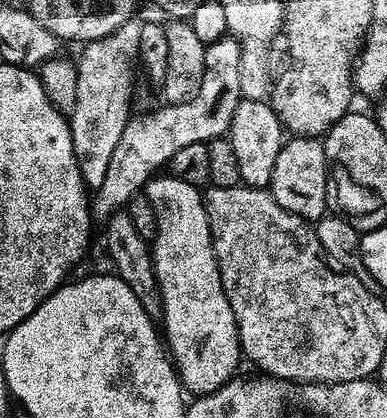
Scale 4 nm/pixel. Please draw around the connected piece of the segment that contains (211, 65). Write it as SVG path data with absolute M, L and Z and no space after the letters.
M225 36L216 42L209 42L204 47L206 56L206 68L202 76L200 91L186 102L173 102L161 105L161 110L153 114L144 114L141 118L131 117L122 132L122 140L118 140L118 148L114 148L114 156L110 156L110 164L106 171L106 177L102 179L102 188L94 191L90 198L90 209L97 219L107 220L113 214L121 213L127 207L128 202L135 194L141 193L147 187L148 181L157 172L163 171L168 162L181 148L189 144L199 142L210 143L215 138L223 138L227 135L234 112L242 101L238 88L238 64L240 63L240 46L235 38Z

